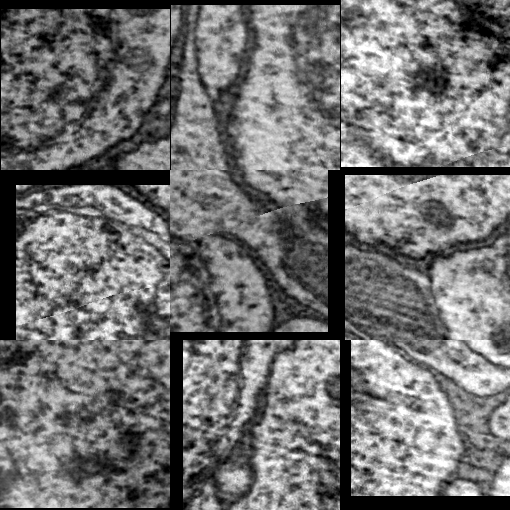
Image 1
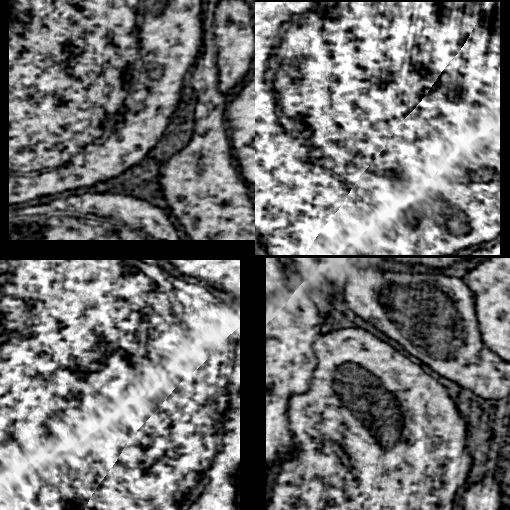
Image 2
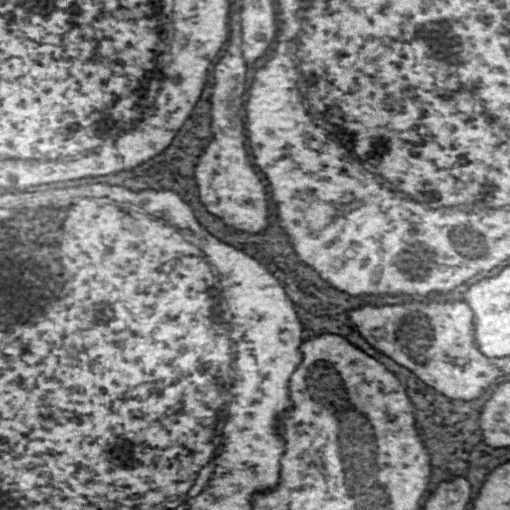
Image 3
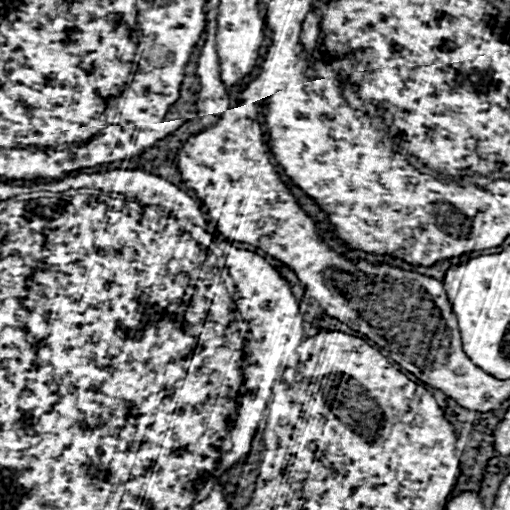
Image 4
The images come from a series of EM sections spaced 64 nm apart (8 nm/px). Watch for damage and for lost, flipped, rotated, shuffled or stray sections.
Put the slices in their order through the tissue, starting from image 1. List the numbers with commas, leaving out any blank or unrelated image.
1, 4, 2, 3

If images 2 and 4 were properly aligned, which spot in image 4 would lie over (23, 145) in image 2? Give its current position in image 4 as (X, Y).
(27, 127)

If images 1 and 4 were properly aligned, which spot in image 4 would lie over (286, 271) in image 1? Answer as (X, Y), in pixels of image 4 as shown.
(311, 285)

